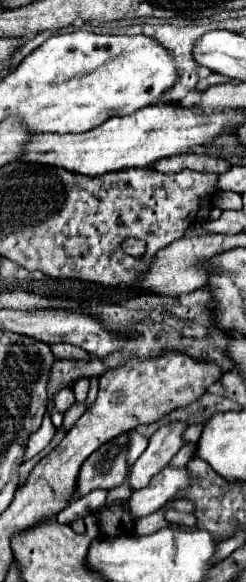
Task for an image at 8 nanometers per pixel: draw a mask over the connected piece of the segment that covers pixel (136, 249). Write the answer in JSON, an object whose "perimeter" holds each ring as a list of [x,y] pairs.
{"perimeter":[[[130,238],[124,243],[124,251],[126,251],[128,255],[140,259],[140,257],[144,257],[145,254],[145,242],[139,239]]]}

